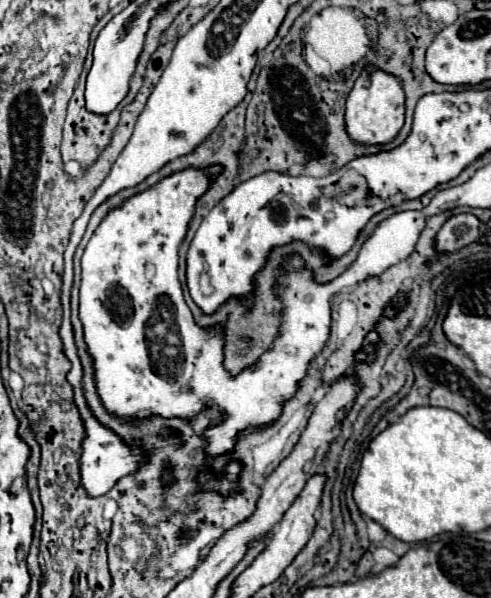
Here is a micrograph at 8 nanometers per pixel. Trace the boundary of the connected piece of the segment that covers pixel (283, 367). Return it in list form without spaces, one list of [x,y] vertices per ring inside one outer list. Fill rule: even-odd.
[[[213,166],[213,170],[183,170],[183,172],[177,172],[177,174],[169,176],[169,178],[165,178],[165,180],[161,180],[161,182],[155,184],[153,188],[149,188],[149,190],[145,190],[145,192],[133,196],[133,198],[129,198],[123,206],[119,206],[117,210],[113,210],[113,212],[107,214],[107,218],[101,222],[101,226],[95,230],[93,238],[89,240],[89,244],[87,244],[87,248],[85,248],[85,254],[83,254],[83,258],[81,258],[81,268],[83,268],[83,272],[81,272],[81,292],[79,292],[79,318],[81,318],[81,324],[83,324],[83,336],[85,336],[87,352],[89,352],[89,356],[93,358],[95,388],[97,388],[97,394],[99,394],[99,400],[101,400],[103,408],[105,408],[109,414],[121,418],[121,420],[125,420],[125,422],[143,422],[143,420],[147,420],[147,418],[161,416],[161,418],[181,418],[181,420],[187,420],[189,424],[195,424],[197,418],[199,418],[199,414],[201,414],[203,410],[207,410],[207,408],[213,408],[213,406],[215,406],[215,408],[219,408],[219,410],[223,412],[223,418],[221,418],[217,424],[207,424],[207,428],[203,428],[203,432],[199,432],[199,436],[201,436],[207,444],[205,444],[205,466],[203,466],[203,470],[197,472],[197,478],[195,478],[195,480],[197,480],[201,492],[213,492],[213,490],[215,490],[215,492],[219,492],[221,496],[227,496],[229,492],[237,492],[237,490],[239,490],[239,484],[241,484],[239,478],[241,478],[241,472],[243,472],[243,464],[241,464],[237,458],[229,458],[229,462],[225,464],[225,468],[223,468],[219,474],[215,474],[215,472],[211,472],[211,470],[213,470],[213,468],[211,468],[211,460],[215,460],[215,458],[219,458],[219,456],[233,454],[233,452],[235,452],[235,446],[237,446],[237,442],[239,442],[239,436],[237,436],[237,434],[241,434],[243,430],[263,430],[263,428],[269,428],[273,422],[279,420],[285,400],[291,400],[291,398],[297,394],[297,390],[299,390],[303,378],[307,376],[309,362],[325,348],[325,344],[327,344],[327,340],[329,340],[331,298],[333,298],[337,292],[341,292],[343,286],[355,286],[355,284],[359,284],[359,282],[363,282],[363,280],[367,280],[367,278],[373,278],[373,276],[377,276],[377,274],[383,274],[389,266],[395,266],[397,262],[405,260],[405,258],[413,252],[413,248],[415,248],[415,244],[417,244],[417,240],[419,240],[419,234],[421,234],[421,230],[423,230],[423,226],[425,226],[425,218],[423,218],[421,212],[415,212],[415,210],[413,210],[413,212],[397,212],[397,214],[393,214],[391,218],[383,220],[383,222],[375,228],[375,232],[367,238],[367,242],[363,244],[363,248],[361,248],[361,252],[359,252],[359,258],[353,262],[353,266],[351,266],[349,270],[345,270],[339,278],[335,278],[333,282],[329,282],[329,284],[317,284],[317,282],[311,278],[311,274],[301,272],[301,270],[299,270],[299,264],[301,264],[303,260],[301,260],[299,256],[293,256],[293,258],[289,260],[289,264],[287,264],[287,274],[285,274],[285,276],[279,280],[279,284],[277,284],[277,288],[279,288],[279,286],[285,286],[285,288],[281,290],[281,298],[283,298],[283,308],[285,308],[285,310],[283,310],[283,318],[281,318],[281,334],[279,334],[279,338],[275,340],[273,348],[261,356],[261,360],[259,360],[259,364],[257,364],[255,368],[243,370],[239,376],[231,376],[231,374],[223,368],[223,334],[221,334],[221,328],[203,330],[203,328],[199,328],[199,326],[195,324],[195,320],[193,320],[193,316],[191,316],[191,310],[187,308],[187,304],[185,304],[185,300],[183,300],[182,286],[179,284],[179,278],[177,278],[177,260],[179,260],[177,248],[179,248],[181,240],[185,238],[185,232],[187,232],[189,220],[191,220],[191,216],[193,216],[197,198],[207,190],[211,178],[215,178],[215,176],[217,176],[217,166]],[[121,274],[137,274],[137,282],[129,286],[129,280],[127,280],[127,286],[125,286],[125,282],[123,282],[123,286],[121,286],[121,280],[119,280]]]

